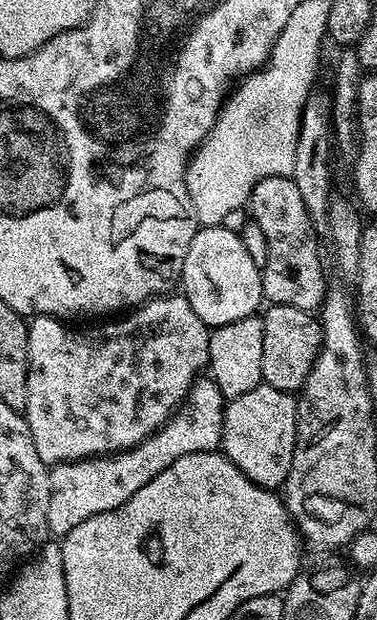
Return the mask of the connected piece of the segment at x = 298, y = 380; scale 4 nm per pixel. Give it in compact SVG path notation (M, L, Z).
M277 303L270 304L266 309L261 317L265 325L263 380L271 388L298 392L302 390L323 343L319 320L312 312L298 309L296 306Z

